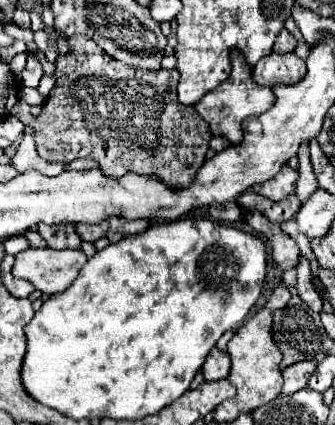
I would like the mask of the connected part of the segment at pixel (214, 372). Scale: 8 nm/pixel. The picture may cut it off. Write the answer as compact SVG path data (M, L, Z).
M213 348L203 364L203 376L205 380L221 380L221 378L227 378L231 370L231 358L227 352L221 352L217 348Z

